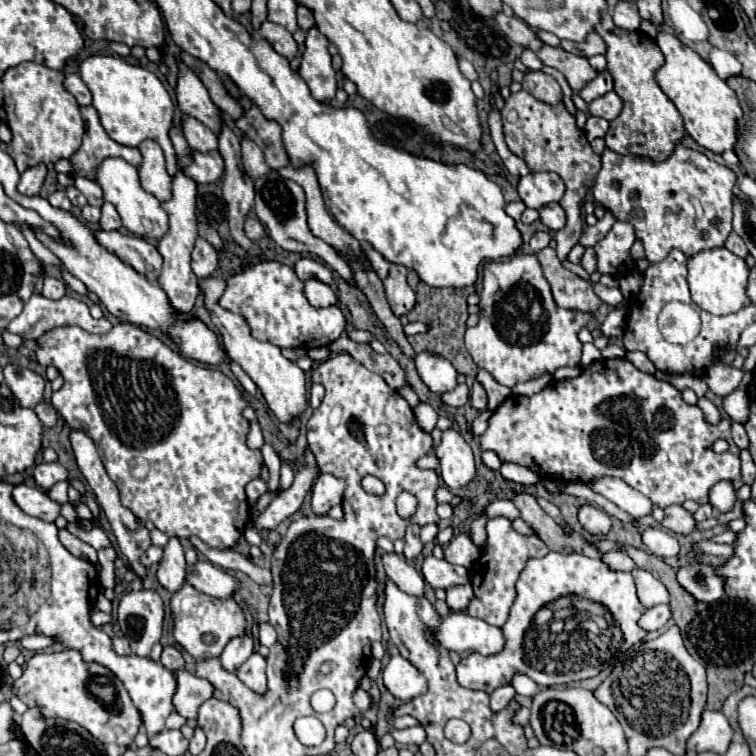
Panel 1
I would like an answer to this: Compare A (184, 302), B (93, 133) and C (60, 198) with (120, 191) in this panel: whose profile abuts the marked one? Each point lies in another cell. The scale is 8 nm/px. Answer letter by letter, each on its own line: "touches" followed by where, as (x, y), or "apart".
A: touches (167, 219)
B: touches (114, 156)
C: apart

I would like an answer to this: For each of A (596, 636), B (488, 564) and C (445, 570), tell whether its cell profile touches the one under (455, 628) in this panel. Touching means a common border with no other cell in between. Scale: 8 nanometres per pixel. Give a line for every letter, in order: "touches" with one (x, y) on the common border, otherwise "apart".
A: touches (489, 654)
B: touches (483, 620)
C: apart

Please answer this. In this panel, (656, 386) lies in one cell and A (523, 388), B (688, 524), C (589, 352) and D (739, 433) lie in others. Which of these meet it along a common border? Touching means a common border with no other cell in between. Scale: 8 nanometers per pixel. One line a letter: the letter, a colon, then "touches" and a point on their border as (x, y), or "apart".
A: touches (534, 393)
B: touches (673, 504)
C: touches (592, 362)
D: touches (732, 437)

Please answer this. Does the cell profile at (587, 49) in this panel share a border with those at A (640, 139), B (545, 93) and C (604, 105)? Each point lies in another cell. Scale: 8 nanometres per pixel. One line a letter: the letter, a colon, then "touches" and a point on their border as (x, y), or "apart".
A: touches (603, 41)
B: apart
C: apart

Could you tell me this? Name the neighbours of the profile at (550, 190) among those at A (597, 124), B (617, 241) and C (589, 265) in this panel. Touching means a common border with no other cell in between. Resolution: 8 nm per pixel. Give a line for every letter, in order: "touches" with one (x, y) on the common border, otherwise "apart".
A: apart
B: apart
C: apart

